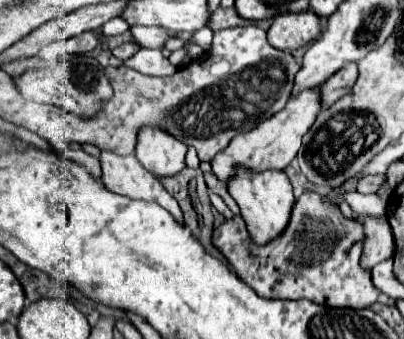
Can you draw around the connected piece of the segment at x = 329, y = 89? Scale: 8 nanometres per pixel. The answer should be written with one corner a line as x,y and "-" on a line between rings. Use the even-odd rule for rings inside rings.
349,63
341,71
337,71
333,77
329,77
319,91
323,107
333,105
337,99
347,95
353,89
355,81
357,81
357,63

